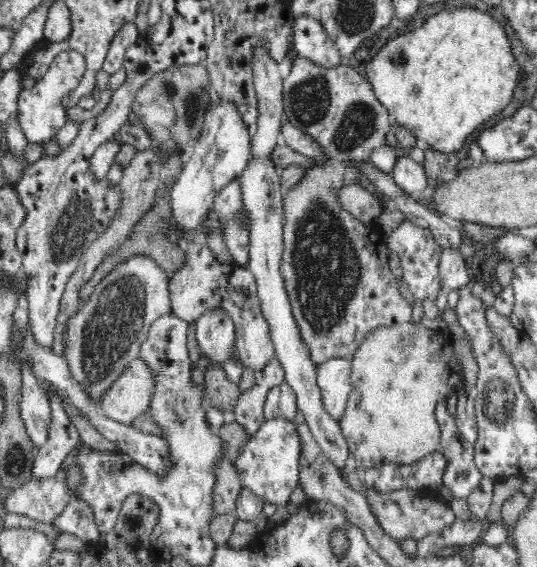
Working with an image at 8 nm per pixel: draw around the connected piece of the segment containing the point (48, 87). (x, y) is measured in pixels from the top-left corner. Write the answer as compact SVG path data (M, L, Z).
M75 49L61 51L40 81L23 86L17 99L17 114L27 143L47 142L50 138L54 138L58 130L69 121L66 107L62 105L61 99L78 86L85 69L86 62L81 53Z

